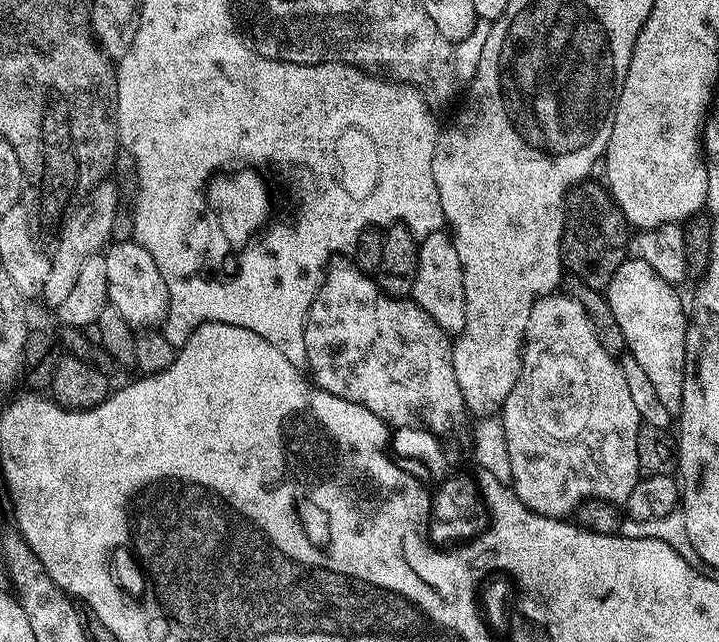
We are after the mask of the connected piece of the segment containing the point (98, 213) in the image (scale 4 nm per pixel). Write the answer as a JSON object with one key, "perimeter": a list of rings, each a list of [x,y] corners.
{"perimeter":[[[111,179],[103,180],[91,190],[93,192],[80,205],[77,203],[71,209],[72,217],[70,212],[67,217],[68,225],[60,232],[56,253],[53,251],[50,256],[52,265],[44,283],[42,300],[45,300],[52,310],[58,310],[62,306],[62,301],[70,295],[70,290],[76,284],[78,273],[82,270],[82,265],[86,263],[86,258],[97,255],[112,240],[112,227],[116,208],[120,204],[120,192]]]}

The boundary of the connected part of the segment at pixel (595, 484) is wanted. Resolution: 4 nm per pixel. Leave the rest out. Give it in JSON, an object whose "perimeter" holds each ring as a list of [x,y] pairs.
{"perimeter":[[[549,294],[541,296],[534,302],[530,310],[530,322],[526,322],[524,331],[524,347],[520,357],[520,377],[510,390],[502,409],[502,419],[506,430],[506,450],[510,450],[510,470],[512,483],[510,485],[516,497],[531,510],[543,516],[568,518],[579,509],[580,505],[589,500],[607,500],[609,502],[627,501],[630,490],[634,490],[636,481],[641,479],[642,473],[638,466],[638,430],[641,426],[640,415],[630,399],[630,389],[626,386],[626,378],[622,374],[617,357],[606,354],[602,350],[602,342],[596,337],[596,327],[590,322],[586,310],[567,294]]]}

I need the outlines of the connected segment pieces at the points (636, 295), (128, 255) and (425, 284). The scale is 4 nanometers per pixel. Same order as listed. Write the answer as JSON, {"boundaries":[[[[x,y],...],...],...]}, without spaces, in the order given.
{"boundaries":[[[[625,258],[606,289],[610,310],[614,310],[614,318],[618,318],[627,351],[649,376],[658,393],[658,402],[673,414],[679,413],[682,406],[688,333],[686,304],[680,301],[676,291],[673,284],[654,270],[654,266],[639,258]]],[[[135,239],[109,243],[103,257],[110,307],[118,310],[134,330],[152,330],[163,325],[168,317],[168,287],[158,266],[154,266],[154,258]]],[[[441,230],[419,241],[418,274],[412,283],[411,299],[426,310],[438,326],[449,334],[459,334],[466,318],[466,290],[462,278],[462,262],[458,262],[458,250],[451,235]]]]}

